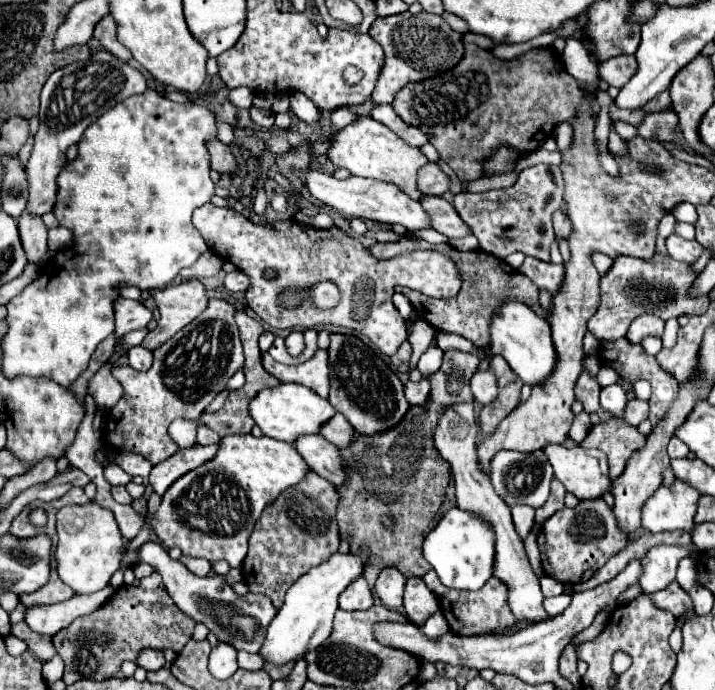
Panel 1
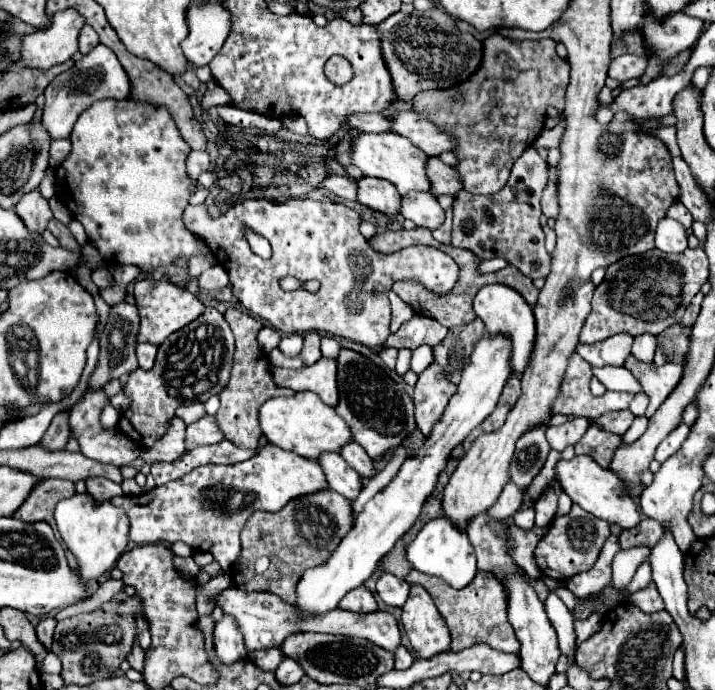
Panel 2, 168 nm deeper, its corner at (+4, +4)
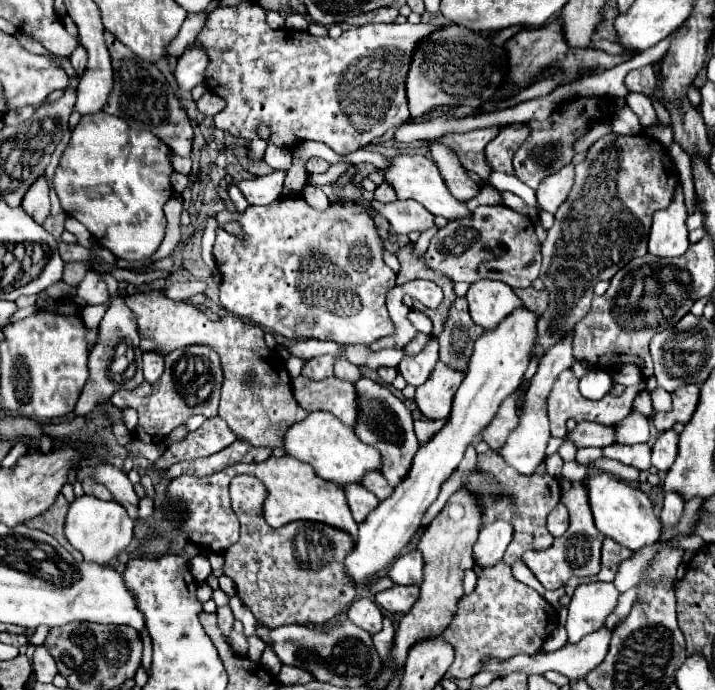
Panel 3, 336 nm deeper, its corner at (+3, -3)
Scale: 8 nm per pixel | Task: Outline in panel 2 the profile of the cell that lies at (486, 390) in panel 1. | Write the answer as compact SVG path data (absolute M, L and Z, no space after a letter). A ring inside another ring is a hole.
M505 335L481 337L469 357L469 365L461 375L455 395L449 399L449 405L445 407L441 419L433 425L433 431L425 437L421 449L413 457L405 459L391 483L365 503L355 519L353 529L341 539L329 561L319 567L307 569L301 577L297 585L297 607L301 609L301 613L311 615L331 611L339 605L345 593L363 585L373 575L379 561L419 519L423 503L427 501L427 497L433 495L439 473L445 469L451 451L461 445L465 437L493 413L499 395L511 375L511 339Z

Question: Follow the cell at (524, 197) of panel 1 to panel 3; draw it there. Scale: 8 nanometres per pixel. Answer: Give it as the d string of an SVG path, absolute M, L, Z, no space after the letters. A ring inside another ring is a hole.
M502 204L478 206L470 218L448 222L432 238L430 248L426 250L426 264L446 274L448 278L454 278L454 282L476 282L488 278L488 280L500 280L510 288L528 288L540 274L540 262L542 262L542 254L540 254L540 242L534 230L534 222L528 216Z

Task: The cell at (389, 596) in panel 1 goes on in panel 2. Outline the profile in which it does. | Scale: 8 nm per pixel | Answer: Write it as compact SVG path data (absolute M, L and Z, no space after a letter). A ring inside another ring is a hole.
M383 573L377 581L379 597L391 607L403 607L409 597L409 589L411 589L409 583L405 583L403 579L399 579L391 573Z

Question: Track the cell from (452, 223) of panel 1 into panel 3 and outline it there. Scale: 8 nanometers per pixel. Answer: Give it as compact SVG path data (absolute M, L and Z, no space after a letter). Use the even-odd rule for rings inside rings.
M372 200L370 206L390 222L396 234L408 234L412 230L424 232L434 226L434 214L430 214L422 204L414 200L396 200L390 204Z

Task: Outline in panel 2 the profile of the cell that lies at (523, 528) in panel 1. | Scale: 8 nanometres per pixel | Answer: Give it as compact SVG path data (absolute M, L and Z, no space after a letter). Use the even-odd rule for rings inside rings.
M549 451L549 457L543 465L543 469L539 471L539 475L533 479L533 483L529 485L529 489L525 491L525 497L523 497L523 505L533 505L537 501L537 497L541 495L541 491L551 485L555 481L555 465L557 465L557 459L561 459L561 453L559 451Z

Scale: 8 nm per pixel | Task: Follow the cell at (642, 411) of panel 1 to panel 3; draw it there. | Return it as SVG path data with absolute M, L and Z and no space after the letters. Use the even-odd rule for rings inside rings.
M580 422L574 432L570 432L566 438L576 442L576 446L610 446L616 442L616 428L604 426L598 422Z

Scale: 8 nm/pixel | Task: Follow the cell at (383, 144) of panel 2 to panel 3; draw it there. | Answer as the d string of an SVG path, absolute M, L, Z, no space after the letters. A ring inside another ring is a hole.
M398 154L394 158L390 158L388 168L382 170L384 174L384 182L392 184L396 190L396 196L400 200L418 200L422 206L426 206L434 216L444 216L446 220L460 220L464 216L470 216L470 212L466 210L466 206L458 200L454 200L450 196L450 192L446 190L446 184L438 172L438 168L434 166L434 162L426 156L408 156L408 154Z

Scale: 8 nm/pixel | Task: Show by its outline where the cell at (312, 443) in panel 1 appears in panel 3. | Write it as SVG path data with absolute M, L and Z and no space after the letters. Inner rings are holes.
M346 484L342 488L346 492L346 500L348 500L348 506L352 510L354 520L362 522L362 518L366 518L366 514L370 510L374 510L374 506L378 504L378 498L372 492L368 492L364 486L360 486L360 484L352 484L352 486Z

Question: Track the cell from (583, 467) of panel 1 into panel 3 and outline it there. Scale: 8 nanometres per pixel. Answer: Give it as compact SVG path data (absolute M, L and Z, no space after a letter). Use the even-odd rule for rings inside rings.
M606 472L596 476L586 476L582 484L588 492L588 504L594 514L594 524L604 536L616 540L618 544L630 550L640 550L642 546L652 544L660 538L660 526L658 518L654 516L652 502L640 488L632 488L630 484L616 480L612 474Z

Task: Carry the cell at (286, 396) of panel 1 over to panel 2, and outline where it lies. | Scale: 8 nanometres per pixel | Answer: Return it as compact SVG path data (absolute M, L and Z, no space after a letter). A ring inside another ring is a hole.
M295 393L293 397L275 397L261 405L259 421L263 435L277 447L293 451L305 459L317 461L323 453L341 453L345 443L353 441L349 425L335 413L333 407L325 405L315 393Z

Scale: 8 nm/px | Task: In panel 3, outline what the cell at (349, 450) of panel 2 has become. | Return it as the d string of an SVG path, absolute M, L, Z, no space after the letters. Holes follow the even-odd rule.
M378 470L366 472L364 478L362 478L362 486L364 486L366 490L370 490L372 494L376 494L378 500L388 498L388 496L390 496L390 490L392 490L392 486L388 486L388 482L384 480L384 476L382 476Z

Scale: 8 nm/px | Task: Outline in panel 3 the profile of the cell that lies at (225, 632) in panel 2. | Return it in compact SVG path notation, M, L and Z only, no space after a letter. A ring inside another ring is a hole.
M222 606L222 608L218 608L216 614L218 614L218 628L222 630L224 638L228 638L230 632L232 632L232 628L234 628L234 622L236 622L236 618L234 618L230 606Z

